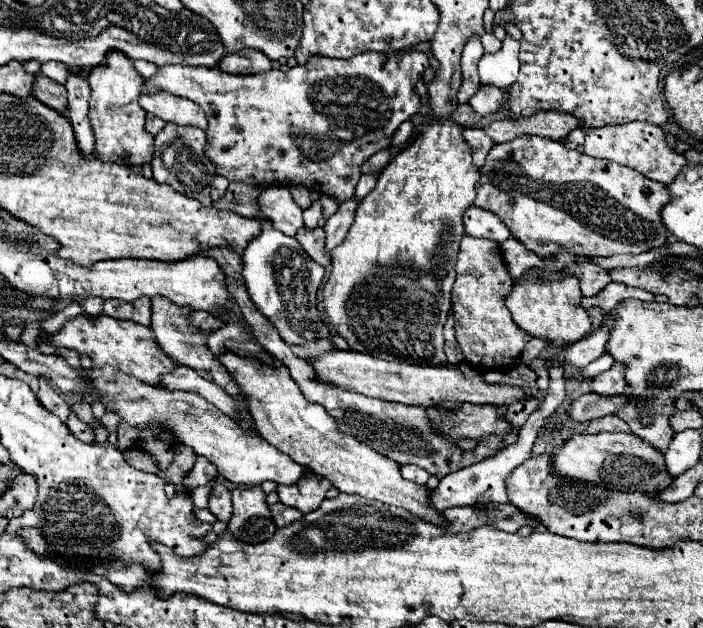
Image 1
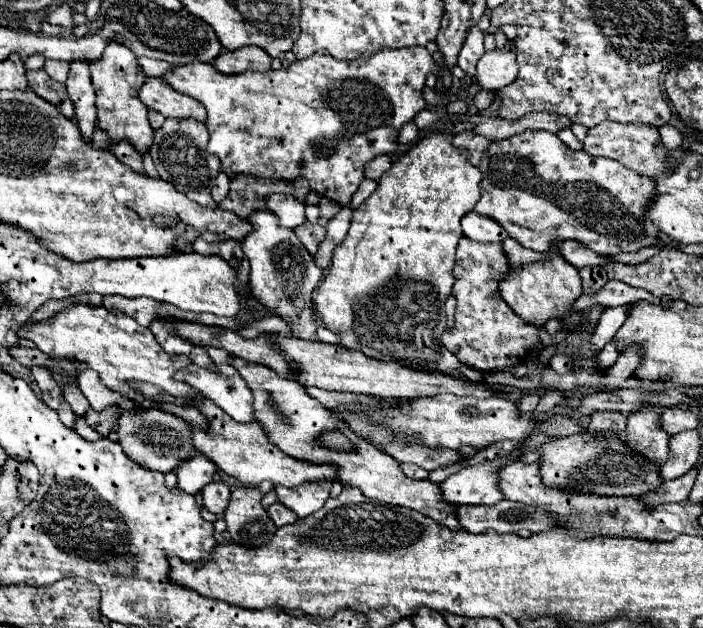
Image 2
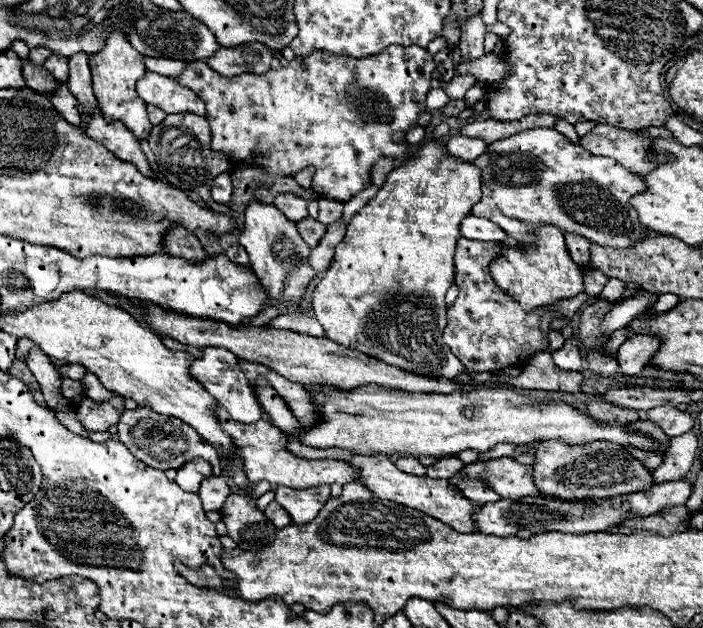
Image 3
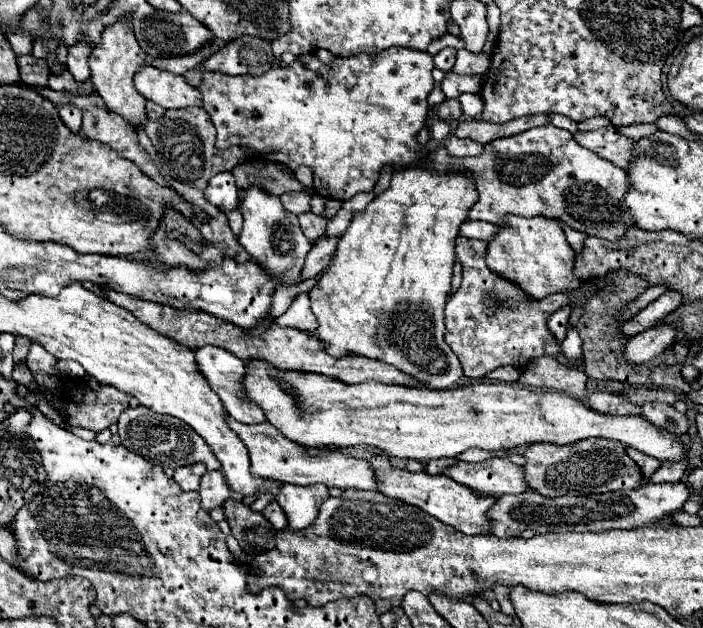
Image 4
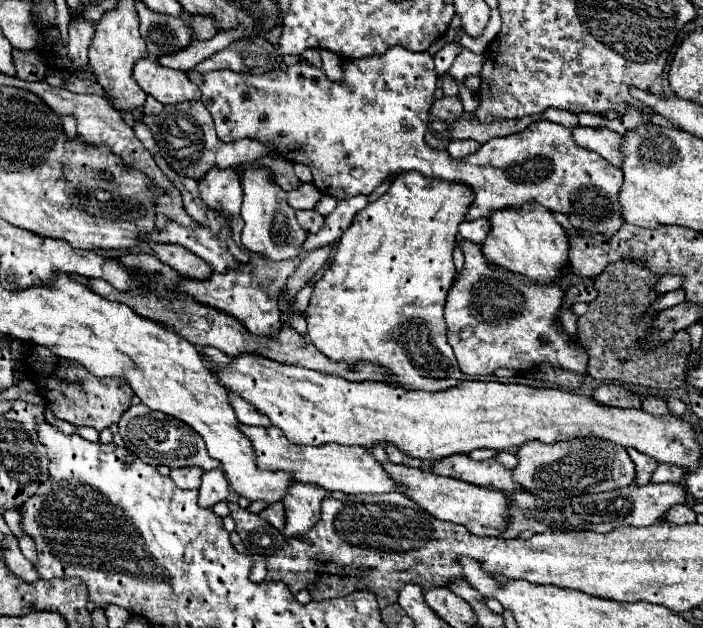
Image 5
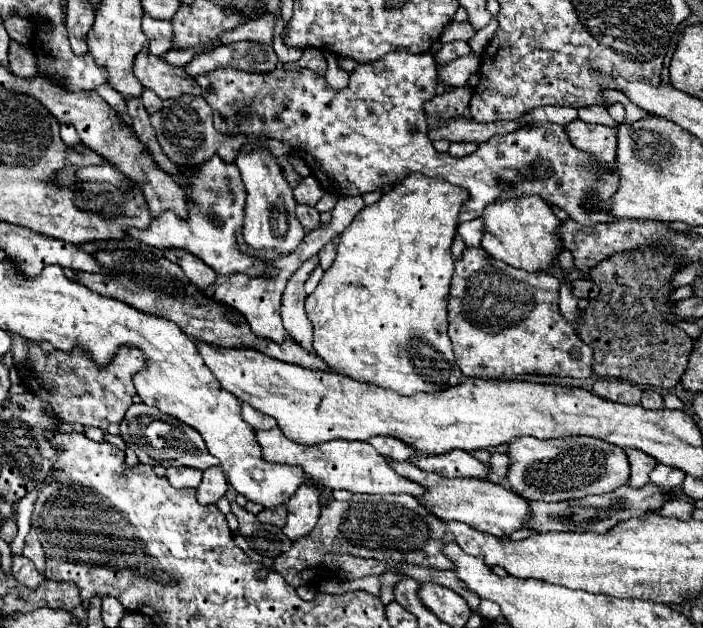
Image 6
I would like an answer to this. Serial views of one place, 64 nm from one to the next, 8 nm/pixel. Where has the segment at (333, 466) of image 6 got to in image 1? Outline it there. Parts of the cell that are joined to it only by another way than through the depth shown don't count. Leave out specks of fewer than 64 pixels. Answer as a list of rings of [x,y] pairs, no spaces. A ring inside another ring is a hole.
[[[108,366],[92,368],[88,372],[108,410],[120,414],[124,422],[136,426],[158,420],[168,430],[172,430],[182,444],[190,446],[198,456],[206,456],[218,468],[218,472],[234,484],[260,486],[266,480],[272,480],[276,484],[296,484],[304,474],[310,472],[304,466],[296,464],[290,456],[282,454],[278,448],[270,446],[256,428],[240,428],[232,418],[222,414],[202,396],[196,396],[192,392],[168,392],[166,388],[144,384]]]

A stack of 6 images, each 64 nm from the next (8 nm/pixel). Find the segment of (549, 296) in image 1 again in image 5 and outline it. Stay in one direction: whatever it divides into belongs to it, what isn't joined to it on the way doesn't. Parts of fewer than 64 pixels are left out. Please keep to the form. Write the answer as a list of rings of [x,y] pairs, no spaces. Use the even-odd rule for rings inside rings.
[[[526,204],[524,208],[502,208],[500,212],[494,212],[488,222],[490,232],[482,242],[482,252],[492,264],[524,274],[536,282],[552,282],[568,262],[566,230],[544,206]]]

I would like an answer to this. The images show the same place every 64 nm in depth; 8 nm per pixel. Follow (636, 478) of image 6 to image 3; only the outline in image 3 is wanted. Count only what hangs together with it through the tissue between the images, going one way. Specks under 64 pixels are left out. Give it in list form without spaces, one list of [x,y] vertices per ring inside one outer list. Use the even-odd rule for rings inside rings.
[[[628,446],[628,452],[630,452],[636,460],[640,460],[640,462],[648,468],[648,472],[654,472],[654,470],[662,464],[662,460],[664,460],[664,456],[662,456],[660,452],[644,452],[644,450],[638,450],[638,448],[634,448],[634,446]]]

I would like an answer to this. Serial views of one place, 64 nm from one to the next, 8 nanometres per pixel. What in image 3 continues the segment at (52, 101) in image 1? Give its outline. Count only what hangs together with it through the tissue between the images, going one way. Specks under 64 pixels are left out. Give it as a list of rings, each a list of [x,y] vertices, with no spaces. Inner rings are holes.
[[[30,60],[22,62],[22,76],[26,80],[26,86],[40,92],[40,94],[50,94],[56,88],[54,76],[44,66],[36,66]]]

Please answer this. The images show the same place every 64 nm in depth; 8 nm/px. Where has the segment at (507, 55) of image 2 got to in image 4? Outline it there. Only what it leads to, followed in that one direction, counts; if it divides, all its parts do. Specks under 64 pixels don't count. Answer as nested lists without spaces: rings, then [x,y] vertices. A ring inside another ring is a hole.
[[[466,48],[458,50],[456,56],[456,64],[454,64],[454,72],[456,74],[476,74],[482,76],[484,72],[488,72],[490,68],[490,56],[480,52],[480,56],[472,56],[472,52],[468,52]]]

